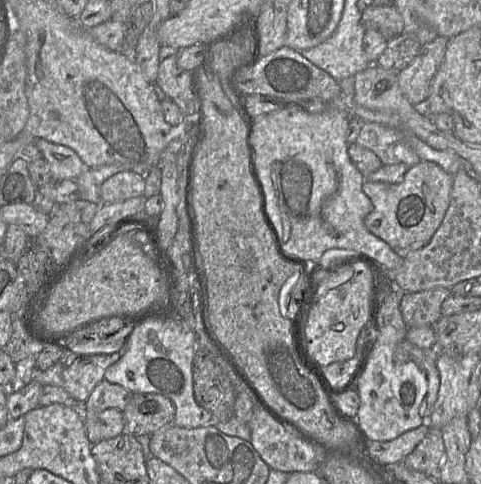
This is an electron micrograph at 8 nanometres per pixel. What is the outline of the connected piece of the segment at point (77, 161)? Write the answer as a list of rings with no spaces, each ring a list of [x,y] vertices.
[[[37,138],[34,143],[50,164],[52,179],[55,181],[77,179],[87,168],[80,157],[67,146],[42,138]]]

